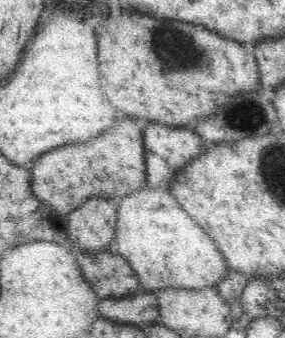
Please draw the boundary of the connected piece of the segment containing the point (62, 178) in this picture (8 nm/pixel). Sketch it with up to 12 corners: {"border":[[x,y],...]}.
{"border":[[125,119],[31,167],[33,193],[67,215],[89,193],[145,183],[143,133]]}

